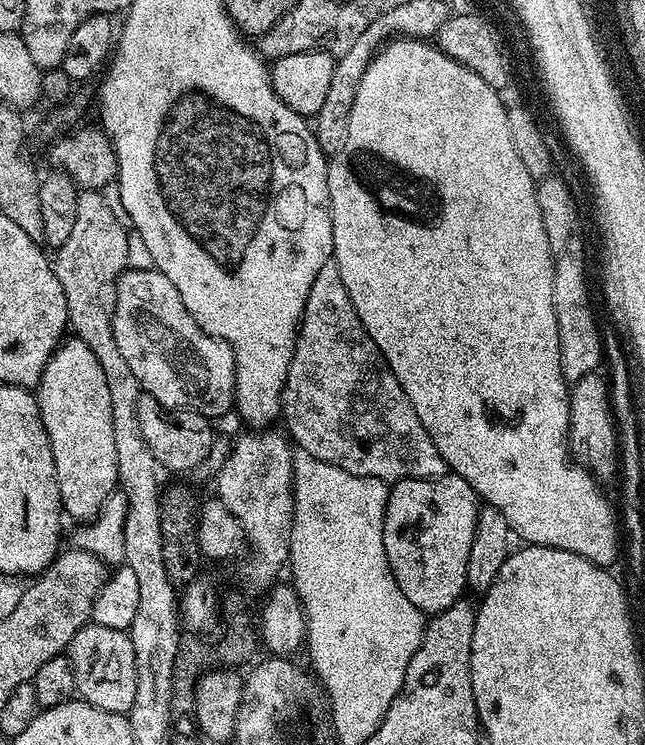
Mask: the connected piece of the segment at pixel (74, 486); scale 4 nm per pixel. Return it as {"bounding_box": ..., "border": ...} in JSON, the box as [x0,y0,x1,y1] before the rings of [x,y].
{"bounding_box":[34,338,120,522],"border":[[[68,338],[47,363],[34,395],[54,454],[61,509],[80,520],[76,522],[92,520],[102,510],[106,498],[117,491],[120,482],[106,373],[86,342]]]}

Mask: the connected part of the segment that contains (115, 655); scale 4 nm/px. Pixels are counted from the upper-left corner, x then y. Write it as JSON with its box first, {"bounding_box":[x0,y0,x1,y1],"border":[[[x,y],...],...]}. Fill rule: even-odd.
{"bounding_box":[66,623,138,714],"border":[[[87,623],[68,643],[66,655],[74,666],[74,678],[79,699],[107,712],[126,714],[134,702],[138,686],[134,646],[128,632],[110,630],[110,626]]]}

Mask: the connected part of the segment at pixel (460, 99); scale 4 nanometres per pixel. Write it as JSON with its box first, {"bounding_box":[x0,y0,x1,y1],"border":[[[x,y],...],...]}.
{"bounding_box":[328,38,622,566],"border":[[[393,38],[393,39],[391,39],[391,40],[389,40],[389,41],[387,41],[387,43],[385,43],[385,45],[384,45],[384,47],[383,47],[383,48],[381,48],[381,49],[380,49],[380,51],[379,51],[379,52],[377,52],[377,53],[376,53],[376,55],[375,55],[375,56],[373,56],[373,57],[372,57],[372,61],[371,61],[371,62],[370,62],[370,66],[366,66],[366,74],[362,74],[362,82],[361,82],[361,83],[360,83],[360,85],[359,85],[359,86],[358,86],[358,98],[354,98],[354,110],[350,110],[350,134],[346,134],[346,146],[342,146],[342,150],[341,150],[341,151],[340,151],[340,153],[339,153],[339,154],[337,154],[337,156],[334,156],[334,157],[331,157],[331,159],[329,159],[329,161],[328,161],[328,193],[329,193],[329,194],[330,194],[330,206],[329,206],[329,207],[328,207],[328,208],[329,208],[329,210],[330,210],[330,211],[331,211],[331,212],[332,212],[332,229],[333,229],[333,230],[334,230],[334,246],[333,246],[333,247],[332,247],[332,254],[333,254],[333,257],[334,257],[334,259],[335,259],[335,261],[336,261],[336,265],[337,265],[337,266],[338,266],[338,274],[342,274],[342,283],[344,283],[344,284],[345,284],[345,286],[346,286],[346,294],[350,294],[350,302],[354,302],[354,310],[355,310],[355,311],[356,311],[356,313],[357,313],[357,314],[358,314],[358,318],[359,318],[359,319],[360,319],[360,321],[361,321],[361,322],[362,322],[362,326],[363,326],[363,327],[364,327],[364,329],[365,329],[365,330],[366,330],[366,334],[370,334],[370,338],[371,338],[371,339],[372,339],[372,341],[373,341],[373,342],[374,342],[374,346],[378,346],[378,350],[379,350],[379,351],[380,351],[380,352],[381,352],[381,353],[382,353],[382,354],[383,354],[383,356],[384,356],[384,361],[386,361],[386,363],[388,363],[388,364],[389,364],[389,366],[390,366],[390,370],[392,370],[392,371],[393,371],[393,374],[394,374],[394,378],[398,378],[398,382],[399,382],[399,383],[400,383],[400,385],[401,385],[401,386],[402,386],[402,390],[403,390],[403,391],[404,391],[404,393],[405,393],[405,394],[406,394],[406,398],[410,398],[410,406],[414,406],[414,414],[418,414],[418,422],[422,422],[422,426],[423,426],[423,427],[424,427],[424,429],[425,429],[425,430],[426,430],[426,434],[430,434],[430,438],[431,438],[431,439],[432,439],[432,441],[433,441],[433,442],[434,442],[434,446],[438,446],[438,454],[442,454],[442,458],[443,458],[443,459],[444,459],[444,461],[445,461],[445,462],[446,462],[446,463],[447,463],[447,464],[448,464],[448,467],[449,467],[449,469],[450,469],[450,472],[451,472],[451,475],[454,475],[454,476],[461,476],[461,477],[462,477],[462,479],[463,479],[463,480],[465,480],[465,481],[466,481],[466,482],[470,482],[470,486],[471,486],[471,487],[472,487],[472,489],[473,489],[473,490],[475,490],[475,492],[476,492],[476,494],[477,494],[477,497],[479,497],[479,499],[480,499],[480,500],[481,500],[481,501],[483,501],[483,503],[484,503],[484,504],[489,504],[489,505],[490,505],[490,506],[494,506],[494,510],[498,510],[498,511],[499,511],[499,512],[500,512],[500,513],[502,513],[502,518],[506,518],[506,522],[507,522],[507,523],[508,523],[508,525],[510,525],[510,526],[511,526],[511,527],[512,527],[512,534],[513,534],[513,537],[516,537],[516,538],[519,538],[519,539],[520,539],[520,536],[521,536],[521,538],[522,538],[522,539],[524,539],[524,540],[521,540],[521,541],[523,541],[523,543],[524,543],[524,544],[525,544],[525,545],[528,545],[528,546],[535,546],[535,547],[538,547],[538,548],[557,548],[557,549],[558,549],[558,550],[566,550],[566,551],[567,551],[567,552],[573,552],[573,553],[574,553],[574,554],[578,554],[578,555],[579,555],[579,556],[581,556],[581,557],[582,557],[582,558],[586,558],[586,559],[587,559],[587,560],[589,560],[589,561],[590,561],[590,562],[591,562],[591,563],[592,563],[592,564],[598,564],[598,565],[601,565],[601,566],[612,566],[612,563],[614,563],[614,562],[615,562],[615,560],[616,560],[616,555],[618,555],[618,554],[619,554],[619,552],[620,552],[620,555],[621,555],[621,552],[622,552],[622,536],[621,536],[621,533],[620,533],[620,536],[619,536],[619,534],[618,534],[618,533],[616,533],[616,518],[617,518],[617,522],[618,522],[618,516],[617,516],[617,513],[616,513],[616,516],[615,516],[615,514],[614,514],[614,513],[612,513],[612,508],[611,508],[611,506],[610,506],[610,505],[608,505],[608,500],[607,500],[607,498],[606,498],[606,497],[604,497],[604,492],[603,492],[603,490],[602,490],[602,489],[600,489],[600,488],[599,488],[599,486],[598,486],[598,485],[596,485],[596,484],[599,484],[599,483],[598,483],[598,480],[597,480],[597,477],[595,477],[595,476],[593,476],[593,475],[592,475],[592,473],[591,473],[591,472],[589,472],[589,471],[588,471],[588,469],[586,469],[586,468],[582,468],[582,467],[580,467],[580,465],[579,465],[579,464],[577,464],[577,463],[575,463],[575,462],[574,462],[574,460],[573,460],[573,457],[572,457],[572,456],[571,456],[571,455],[570,455],[570,449],[569,449],[569,447],[568,447],[568,423],[569,423],[569,422],[570,422],[570,406],[569,406],[569,405],[568,405],[568,393],[569,393],[569,391],[570,391],[570,384],[569,384],[569,381],[567,381],[567,380],[565,380],[565,379],[564,379],[564,371],[563,371],[563,370],[562,370],[562,366],[561,366],[561,365],[560,365],[560,339],[559,339],[559,338],[558,338],[558,318],[557,318],[557,317],[556,317],[556,315],[555,315],[555,314],[554,314],[554,270],[555,270],[555,269],[556,269],[556,265],[555,265],[555,263],[554,263],[554,253],[553,253],[553,251],[552,251],[552,247],[551,247],[551,246],[550,246],[550,242],[549,242],[549,241],[548,241],[548,239],[547,239],[547,238],[546,238],[546,230],[545,230],[545,229],[544,229],[544,227],[542,227],[542,213],[541,213],[541,212],[539,212],[539,210],[538,210],[538,198],[537,198],[537,197],[536,197],[536,185],[537,185],[537,181],[535,181],[535,180],[533,180],[533,178],[532,178],[532,175],[531,175],[531,174],[530,174],[530,173],[528,173],[528,171],[527,171],[527,170],[526,170],[526,166],[522,166],[522,158],[518,158],[518,150],[514,150],[514,141],[512,141],[512,139],[510,139],[510,126],[509,126],[509,125],[508,125],[508,108],[507,108],[507,107],[506,107],[506,104],[503,104],[503,102],[502,102],[502,101],[500,101],[500,96],[501,96],[501,93],[500,93],[500,92],[499,92],[499,91],[497,91],[497,89],[494,89],[494,88],[491,88],[491,87],[490,87],[490,86],[486,86],[486,82],[482,82],[482,78],[478,78],[478,74],[474,74],[474,70],[470,70],[470,69],[469,69],[469,68],[467,68],[467,67],[466,67],[466,66],[462,66],[462,65],[461,65],[461,64],[459,64],[459,63],[458,63],[458,62],[454,62],[454,58],[450,58],[450,57],[449,57],[449,56],[448,56],[448,55],[447,55],[447,54],[445,54],[445,52],[443,52],[443,51],[442,51],[442,49],[441,49],[441,48],[437,48],[437,47],[436,47],[436,45],[435,45],[435,43],[432,43],[432,42],[429,42],[429,41],[428,41],[428,40],[427,40],[427,39],[423,39],[423,40],[413,40],[413,39],[411,39],[411,38]]]}

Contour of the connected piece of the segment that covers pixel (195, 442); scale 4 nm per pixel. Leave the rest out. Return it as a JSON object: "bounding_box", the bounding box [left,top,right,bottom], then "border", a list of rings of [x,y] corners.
{"bounding_box":[138,394,213,472],"border":[[[141,394],[138,398],[138,423],[142,429],[142,438],[146,438],[146,446],[150,446],[150,454],[154,454],[161,469],[188,472],[211,457],[213,421],[200,412],[169,410],[161,406],[153,396]]]}

